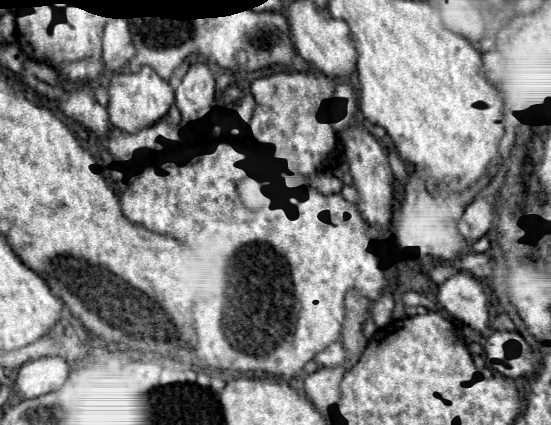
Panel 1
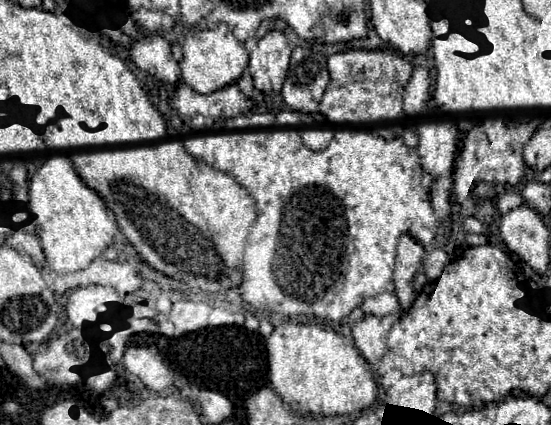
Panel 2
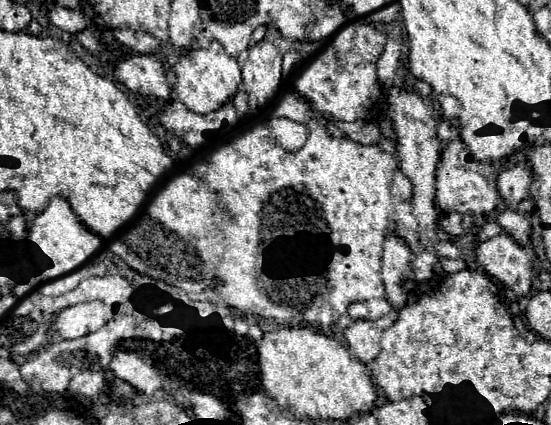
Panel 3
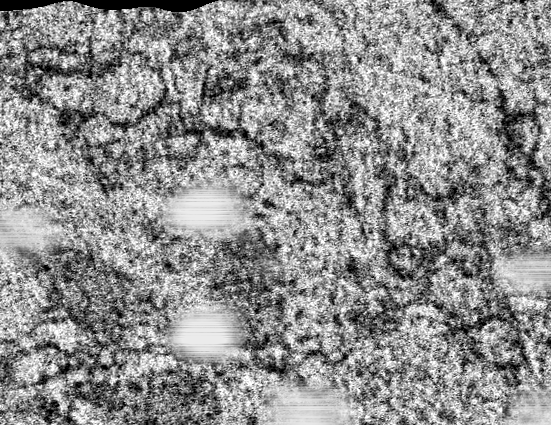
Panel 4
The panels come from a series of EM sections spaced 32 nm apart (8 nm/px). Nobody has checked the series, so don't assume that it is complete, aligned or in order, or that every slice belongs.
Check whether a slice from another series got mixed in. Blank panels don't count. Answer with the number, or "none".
none

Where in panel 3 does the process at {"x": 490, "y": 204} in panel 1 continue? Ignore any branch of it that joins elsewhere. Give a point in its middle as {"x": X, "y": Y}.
{"x": 514, "y": 184}

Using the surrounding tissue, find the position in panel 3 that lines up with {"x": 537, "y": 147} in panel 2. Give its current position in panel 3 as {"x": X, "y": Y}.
{"x": 513, "y": 178}

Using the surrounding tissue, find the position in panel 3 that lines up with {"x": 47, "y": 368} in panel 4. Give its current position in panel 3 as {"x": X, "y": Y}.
{"x": 93, "y": 321}

